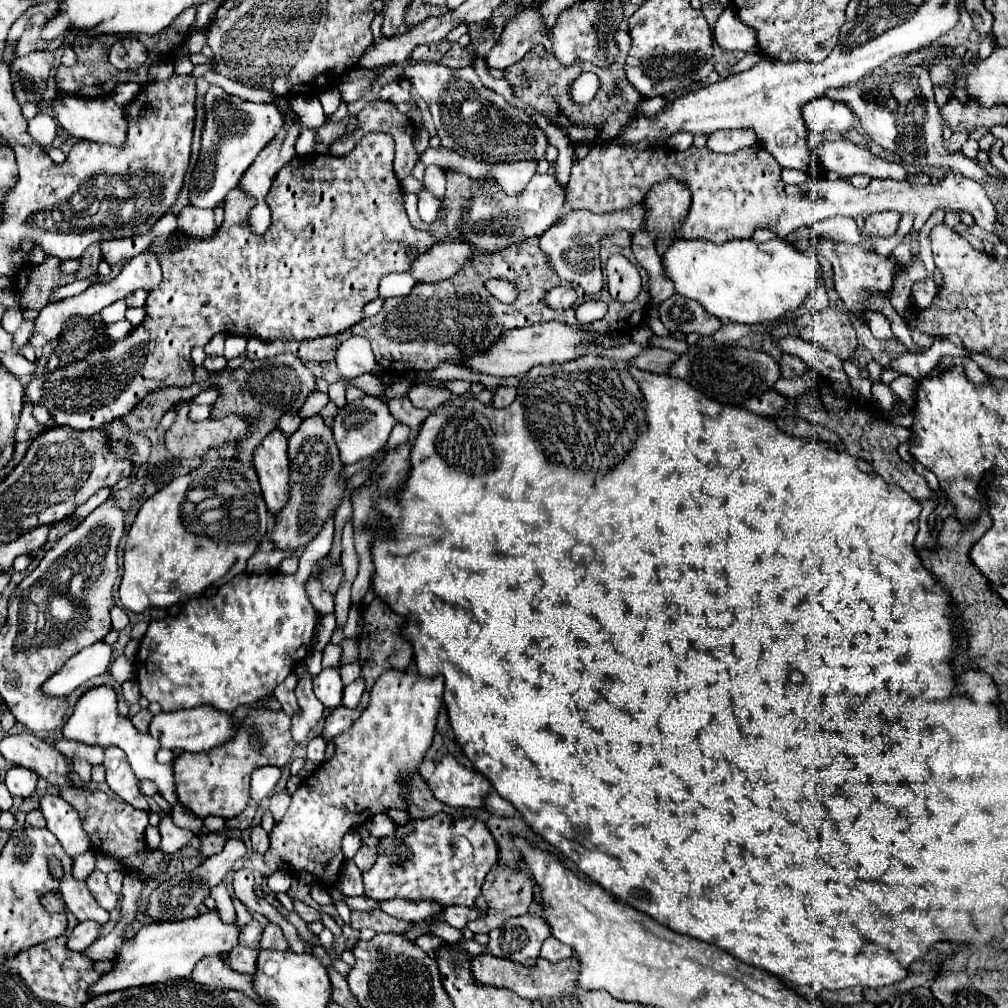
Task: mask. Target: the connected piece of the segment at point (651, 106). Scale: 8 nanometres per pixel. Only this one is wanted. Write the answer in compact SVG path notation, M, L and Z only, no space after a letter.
M665 96L649 98L649 100L645 100L645 102L639 106L639 114L651 116L651 114L657 114L657 112L661 112L665 106L667 106L667 98L665 98Z

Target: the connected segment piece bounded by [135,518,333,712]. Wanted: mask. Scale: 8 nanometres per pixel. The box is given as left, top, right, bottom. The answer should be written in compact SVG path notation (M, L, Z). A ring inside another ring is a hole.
M329 518L329 522L325 522L323 530L321 530L321 536L317 536L313 542L309 542L309 546L305 546L301 552L299 552L299 570L291 576L285 576L285 574L249 574L249 572L241 572L237 574L233 580L229 580L227 584L223 584L217 594L213 598L205 598L205 596L199 596L199 598L191 598L183 610L189 610L189 614L185 616L177 616L177 618L171 618L171 620L153 620L149 624L149 630L145 632L143 640L141 640L141 646L139 646L139 652L137 652L137 660L135 660L135 670L137 670L137 682L139 682L139 688L141 688L141 694L149 700L149 702L159 702L161 704L161 710L163 712L173 712L173 710L185 710L185 708L195 708L195 706L201 706L201 704L213 704L217 706L219 710L227 710L227 712L233 712L237 706L241 704L253 704L257 702L261 696L267 696L271 694L295 668L295 664L299 664L307 652L311 650L313 646L313 632L315 632L315 624L319 620L319 614L315 612L313 604L309 602L307 598L307 592L305 592L305 580L309 578L309 574L317 568L317 562L321 558L325 558L331 550L331 542L333 542L333 518Z

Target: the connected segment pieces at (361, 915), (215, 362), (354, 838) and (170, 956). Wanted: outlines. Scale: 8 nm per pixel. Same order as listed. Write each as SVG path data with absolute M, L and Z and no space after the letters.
M367 910L367 912L351 912L351 926L361 930L361 928L371 928L375 932L405 932L411 924L401 922L381 910Z
M207 356L203 362L205 370L209 372L223 372L227 368L227 360L223 356Z
M349 830L345 836L343 836L343 842L341 842L341 848L343 848L343 854L347 860L353 860L355 852L361 848L361 836L357 830Z
M215 910L179 922L149 922L141 930L137 930L135 936L123 940L121 948L115 952L113 968L101 974L101 978L89 988L87 994L89 998L95 998L117 990L127 990L131 986L149 986L167 980L189 978L193 966L203 956L217 956L219 952L231 952L239 944L237 938L239 938L237 926L223 924Z

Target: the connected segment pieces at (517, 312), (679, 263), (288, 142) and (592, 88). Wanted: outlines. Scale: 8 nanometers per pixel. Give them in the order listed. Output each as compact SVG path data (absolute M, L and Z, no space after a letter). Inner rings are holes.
M535 240L491 256L473 256L453 278L435 284L417 284L409 296L387 298L377 316L365 318L341 334L317 338L317 362L333 362L341 342L351 336L363 336L371 342L377 364L395 376L405 376L411 370L431 372L441 362L459 364L477 352L487 352L509 330L525 328L547 318L567 318L567 312L553 312L543 304L543 294L559 284L561 280L545 262L545 254L541 254ZM493 278L513 282L519 292L517 300L511 304L499 302L485 288L485 282Z
M677 238L665 250L661 262L663 262L665 278L673 282L675 292L679 292L685 298L697 300L711 316L717 316L719 320L741 322L741 324L781 320L787 312L793 312L803 304L803 300L811 294L811 290L815 288L821 276L821 266L813 254L805 254L797 250L793 244L783 242L779 238L759 246L753 240L733 240L733 242L715 244L709 240Z
M285 130L277 142L269 142L269 146L265 146L265 150L259 154L257 162L253 162L253 166L249 166L249 170L241 176L239 188L257 200L263 200L271 188L275 174L295 156L297 136L299 130Z
M581 72L581 74L571 82L569 100L571 100L575 106L589 104L589 102L595 98L597 90L599 90L599 78L597 78L597 74L593 74L593 72Z

